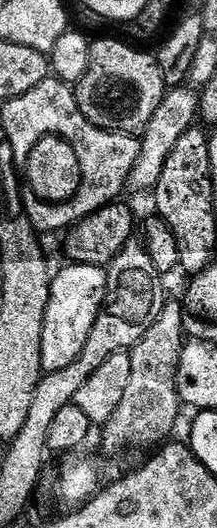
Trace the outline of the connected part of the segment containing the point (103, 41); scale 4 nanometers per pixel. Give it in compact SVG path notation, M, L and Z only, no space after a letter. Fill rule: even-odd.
M95 37L90 43L88 72L76 83L76 93L80 112L92 125L100 126L103 130L121 128L126 132L138 132L150 123L156 108L160 108L167 97L168 87L153 53L133 50L128 43L117 42L114 38ZM113 86L123 86L126 89L126 103L122 110L102 106L102 90L110 90Z

